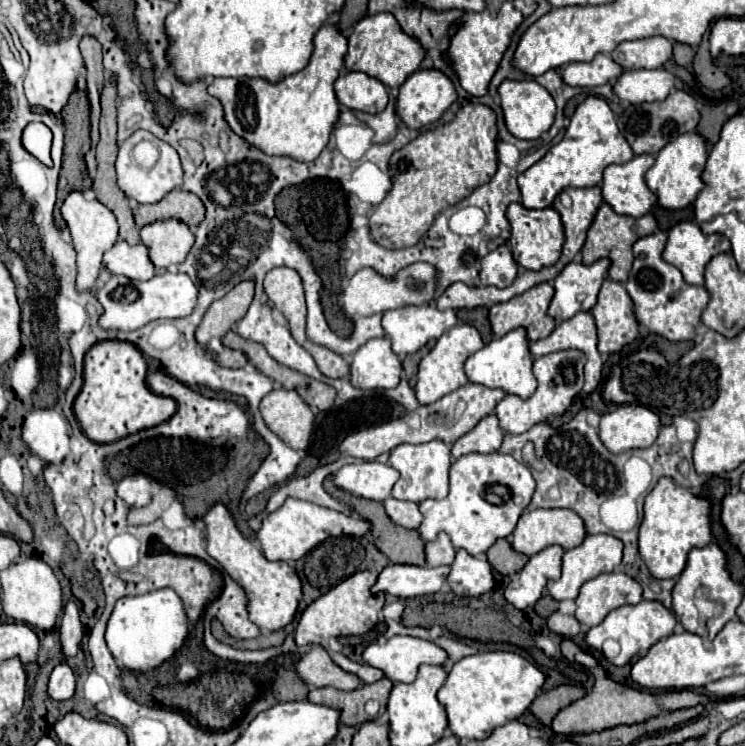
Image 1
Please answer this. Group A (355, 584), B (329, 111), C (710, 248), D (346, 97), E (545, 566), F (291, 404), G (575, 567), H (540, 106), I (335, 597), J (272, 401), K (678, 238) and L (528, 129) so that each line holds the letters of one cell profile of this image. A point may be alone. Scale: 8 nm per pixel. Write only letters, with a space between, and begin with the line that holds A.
A I
B
C K
D
E
F J
G
H L

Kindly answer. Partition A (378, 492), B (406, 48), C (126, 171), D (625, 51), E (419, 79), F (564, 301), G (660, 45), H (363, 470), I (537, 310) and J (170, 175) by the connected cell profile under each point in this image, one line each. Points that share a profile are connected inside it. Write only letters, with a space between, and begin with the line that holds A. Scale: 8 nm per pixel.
A H
B
C J
D G
E
F
I

